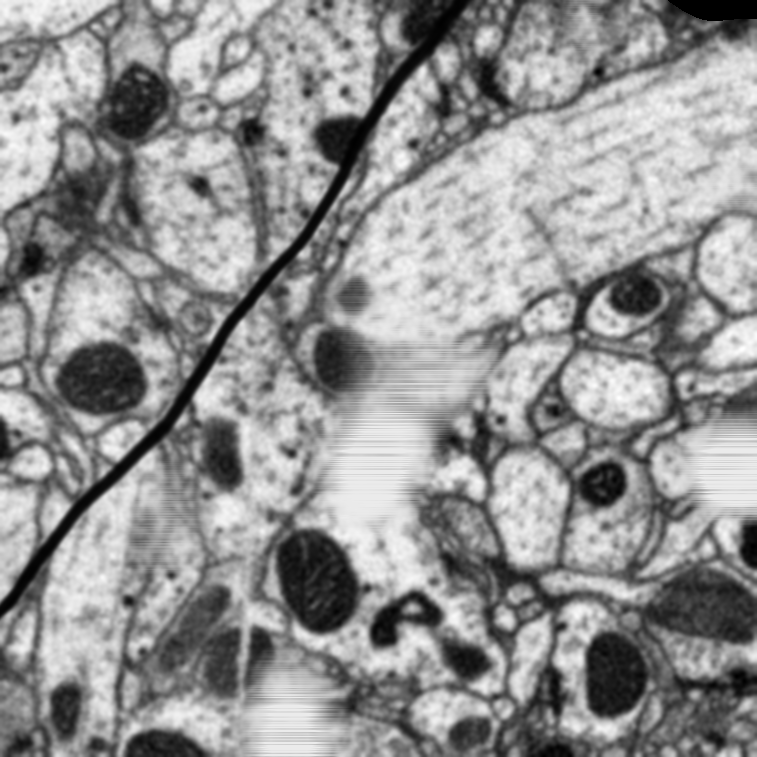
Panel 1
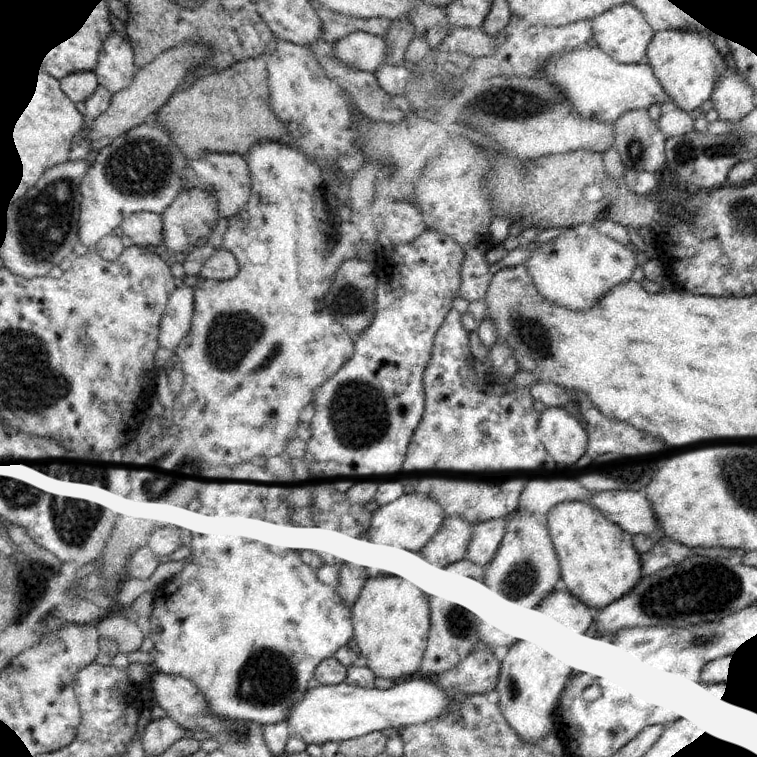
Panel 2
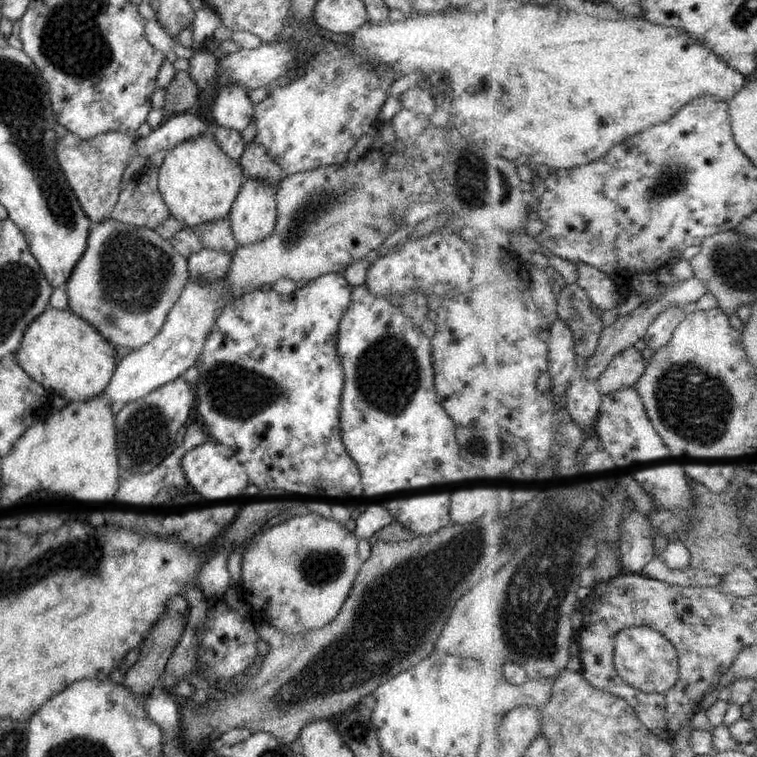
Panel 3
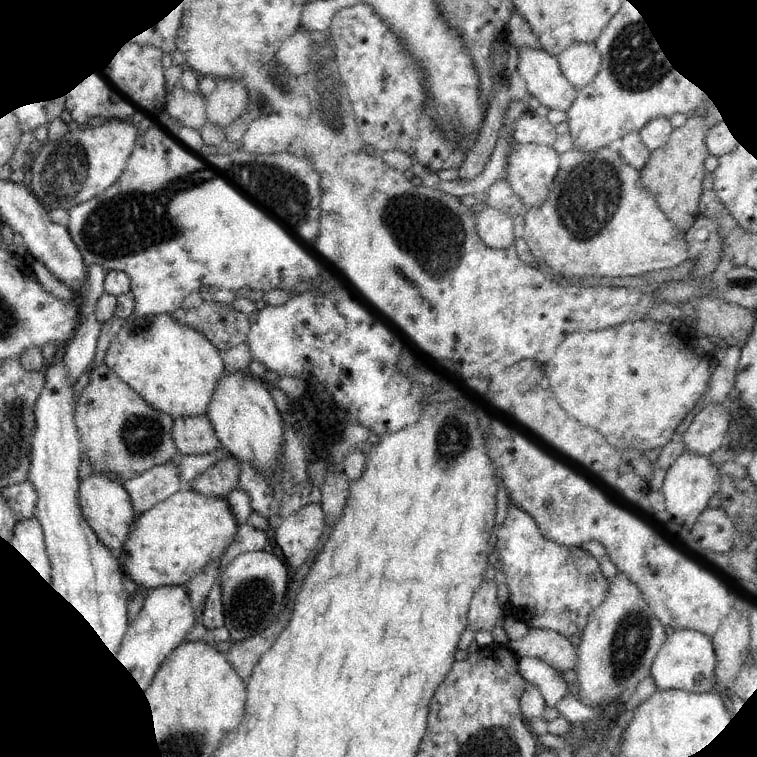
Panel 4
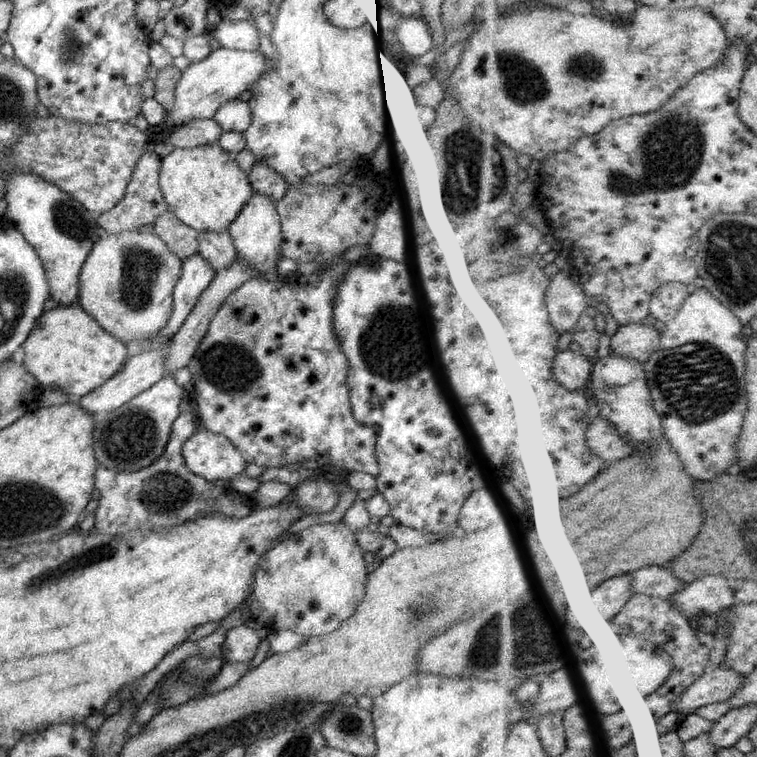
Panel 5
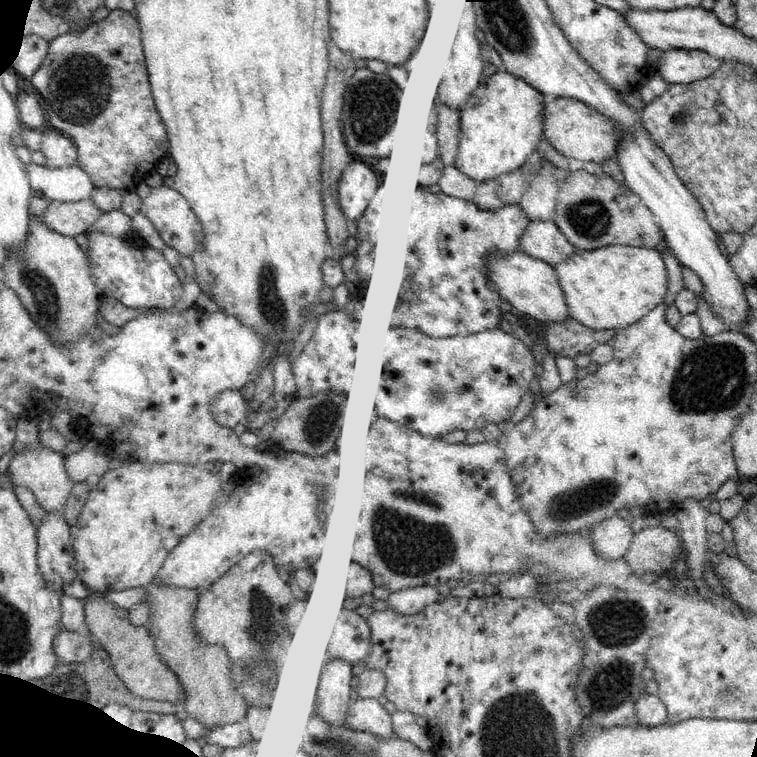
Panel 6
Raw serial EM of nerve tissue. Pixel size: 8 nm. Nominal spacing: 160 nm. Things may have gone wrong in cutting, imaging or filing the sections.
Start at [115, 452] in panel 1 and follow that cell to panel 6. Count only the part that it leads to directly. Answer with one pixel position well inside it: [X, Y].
[342, 633]

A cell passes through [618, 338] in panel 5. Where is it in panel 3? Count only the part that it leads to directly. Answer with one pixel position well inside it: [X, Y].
[627, 369]

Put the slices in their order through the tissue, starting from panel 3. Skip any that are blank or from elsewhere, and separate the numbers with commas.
3, 5, 2, 6, 4, 1

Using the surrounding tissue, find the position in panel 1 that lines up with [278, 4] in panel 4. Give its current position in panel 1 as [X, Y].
[177, 713]

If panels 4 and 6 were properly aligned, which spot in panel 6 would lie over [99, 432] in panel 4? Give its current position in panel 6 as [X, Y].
[617, 192]

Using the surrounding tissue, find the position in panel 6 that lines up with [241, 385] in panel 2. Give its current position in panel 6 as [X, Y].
[448, 513]

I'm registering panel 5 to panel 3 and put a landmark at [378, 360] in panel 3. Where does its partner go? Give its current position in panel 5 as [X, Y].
[393, 340]

